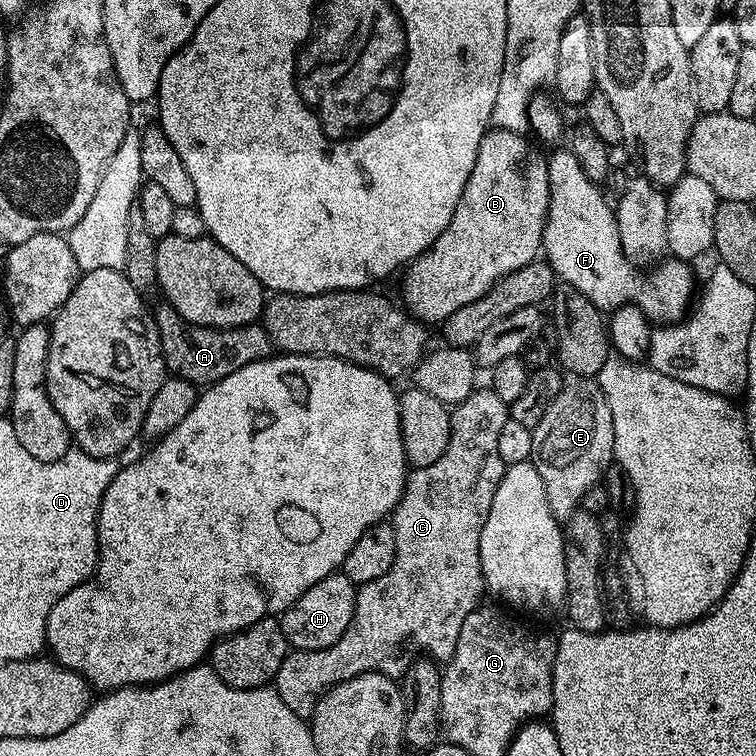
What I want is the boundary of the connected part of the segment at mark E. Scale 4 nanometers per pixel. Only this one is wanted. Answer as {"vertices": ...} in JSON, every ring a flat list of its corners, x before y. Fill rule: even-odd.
{"vertices":[[592,378,565,383,531,430,531,462,546,486,546,502,554,518,566,522,580,508,582,494,603,481,614,460,614,418,610,418,610,406,599,383]]}

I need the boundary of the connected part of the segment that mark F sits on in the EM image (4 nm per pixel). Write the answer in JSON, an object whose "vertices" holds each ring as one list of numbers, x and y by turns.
{"vertices":[[571,150,549,155,547,162,550,206,542,256,557,277,574,286,574,290,582,290,582,294,601,310,615,310,624,304,632,304,647,320,660,326,681,319,694,300,692,272,688,269,691,267,683,260,668,258,657,263,649,276,639,272,636,269,639,267,624,253,613,205,604,201,601,185,582,174,582,166,578,166,578,158,574,158]]}

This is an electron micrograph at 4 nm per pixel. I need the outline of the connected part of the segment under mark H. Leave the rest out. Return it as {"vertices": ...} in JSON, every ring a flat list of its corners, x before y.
{"vertices":[[343,571,331,572,322,582,310,586,306,594,302,594,279,617,282,630,286,634,289,645,301,652,329,648,342,638,342,634,350,626,352,615,356,609,357,585,344,576]]}

